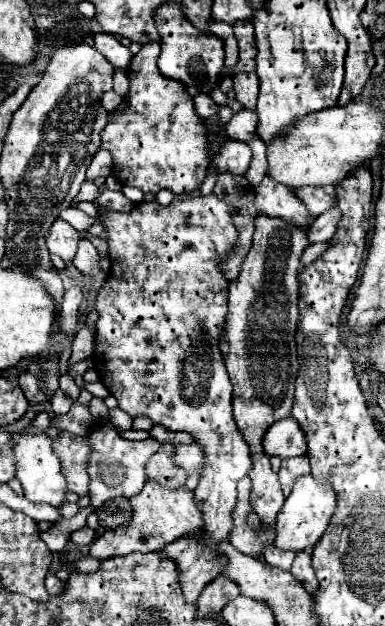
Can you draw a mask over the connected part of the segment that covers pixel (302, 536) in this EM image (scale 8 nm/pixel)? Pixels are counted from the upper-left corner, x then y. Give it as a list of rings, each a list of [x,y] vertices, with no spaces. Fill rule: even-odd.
[[[313,475],[297,479],[291,495],[285,499],[285,505],[277,515],[275,547],[281,551],[295,551],[295,553],[313,549],[321,539],[321,535],[325,533],[333,511],[335,511],[335,491],[329,485],[319,485],[313,479]]]

